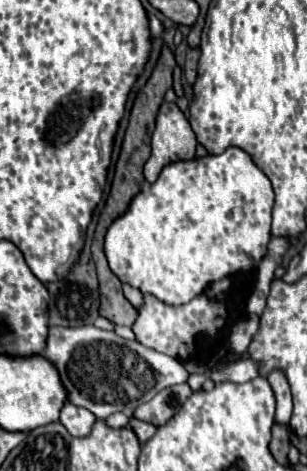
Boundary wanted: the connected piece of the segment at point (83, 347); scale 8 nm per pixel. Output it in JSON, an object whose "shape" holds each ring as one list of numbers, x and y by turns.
{"shape":[[95,325,49,327,43,357,55,365,67,391,67,401,89,409,99,419,107,419,117,411,131,413,165,387,183,383,189,377,181,361,137,341,127,341,113,331,97,329]]}

